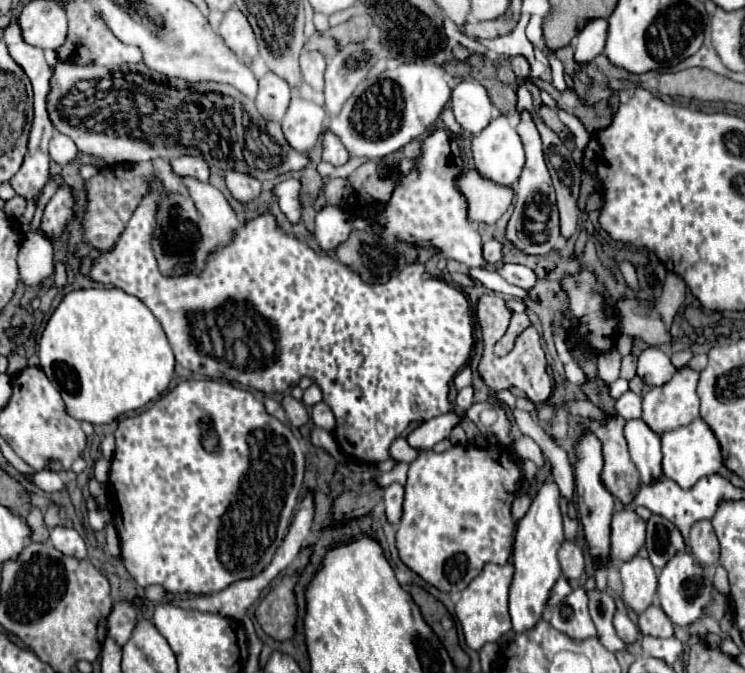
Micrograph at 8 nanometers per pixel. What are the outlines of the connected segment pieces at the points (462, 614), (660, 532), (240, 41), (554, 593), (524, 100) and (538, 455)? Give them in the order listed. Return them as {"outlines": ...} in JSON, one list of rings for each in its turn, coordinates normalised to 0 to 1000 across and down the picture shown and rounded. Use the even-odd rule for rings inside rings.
{"outlines":[[[[654,838],[648,850],[621,877],[619,892],[611,897],[611,915],[624,939],[624,954],[635,966],[646,966],[656,954],[667,954],[686,936],[686,918],[681,909],[681,880],[689,862],[689,838]]],[[[877,764],[868,773],[868,805],[866,814],[871,820],[871,832],[879,844],[890,844],[909,820],[919,814],[919,802],[911,785],[903,776]]],[[[310,12],[302,21],[299,33],[294,36],[294,51],[323,92],[337,95],[345,86],[342,51],[332,33],[332,24],[321,12]]],[[[750,859],[748,862],[748,868],[742,871],[742,877],[740,877],[740,889],[737,889],[737,897],[748,897],[750,892],[756,892],[756,889],[761,889],[761,883],[766,883],[766,877],[769,877],[769,871],[766,871],[766,865],[761,862],[761,859]]],[[[699,125],[697,128],[697,137],[694,137],[694,160],[697,163],[702,163],[702,160],[707,160],[707,163],[715,163],[715,149],[713,149],[713,137],[707,134],[707,128],[705,125]]],[[[699,648],[691,654],[691,672],[697,681],[705,681],[705,684],[713,684],[721,689],[721,695],[732,692],[732,678],[726,672],[726,666],[721,663],[721,657],[710,648]]]]}

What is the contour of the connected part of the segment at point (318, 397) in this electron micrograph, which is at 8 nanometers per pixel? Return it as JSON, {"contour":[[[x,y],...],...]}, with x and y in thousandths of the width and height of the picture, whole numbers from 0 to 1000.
{"contour":[[[420,568],[412,579],[409,579],[409,588],[407,588],[407,600],[412,600],[412,603],[420,603],[420,600],[426,600],[426,597],[431,597],[434,594],[434,582],[428,579],[428,574]]]}

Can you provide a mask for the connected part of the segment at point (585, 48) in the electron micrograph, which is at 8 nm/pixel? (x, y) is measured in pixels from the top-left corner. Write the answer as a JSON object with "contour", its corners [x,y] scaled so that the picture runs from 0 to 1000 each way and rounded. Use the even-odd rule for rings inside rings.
{"contour":[[[793,30],[788,39],[777,48],[774,65],[772,65],[772,92],[774,95],[791,95],[809,77],[815,53],[815,30]]]}

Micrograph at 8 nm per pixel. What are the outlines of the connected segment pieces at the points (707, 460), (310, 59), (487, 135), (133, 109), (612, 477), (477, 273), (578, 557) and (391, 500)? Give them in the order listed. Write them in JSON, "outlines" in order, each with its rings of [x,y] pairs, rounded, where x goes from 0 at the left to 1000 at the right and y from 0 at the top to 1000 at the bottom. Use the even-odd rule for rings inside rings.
{"outlines":[[[[933,621],[922,633],[890,642],[887,669],[890,669],[890,686],[887,686],[890,704],[895,710],[906,713],[914,725],[928,725],[938,710],[954,707],[954,704],[965,701],[965,695],[970,692],[965,657],[962,657],[960,645],[954,642],[954,636],[941,621]]],[[[404,80],[404,113],[420,134],[434,134],[436,86],[431,80]]],[[[670,172],[670,175],[659,178],[659,184],[635,205],[632,223],[635,223],[638,250],[648,264],[654,264],[664,273],[672,273],[672,276],[691,276],[691,270],[697,267],[697,259],[702,253],[702,244],[705,244],[705,223],[702,223],[702,211],[699,211],[691,187],[686,184],[686,178],[681,172]]],[[[79,92],[77,101],[71,104],[71,116],[68,116],[68,137],[66,137],[66,146],[63,146],[63,160],[66,160],[66,175],[71,181],[71,187],[90,199],[101,214],[103,220],[111,226],[111,229],[125,229],[136,238],[141,238],[144,244],[160,244],[160,241],[189,241],[189,238],[203,238],[203,235],[240,235],[240,232],[248,232],[248,229],[256,229],[256,232],[270,232],[275,235],[286,250],[297,250],[297,253],[321,253],[321,256],[329,256],[329,259],[337,259],[340,264],[345,267],[366,267],[383,256],[399,256],[399,253],[407,253],[415,247],[415,232],[409,226],[399,226],[388,217],[388,211],[383,208],[380,202],[380,193],[377,193],[377,184],[374,181],[364,181],[364,178],[356,178],[345,160],[342,160],[342,152],[337,152],[334,146],[329,146],[323,140],[323,146],[318,143],[315,131],[305,128],[305,125],[294,125],[294,122],[262,122],[259,128],[251,122],[251,119],[243,119],[243,116],[224,116],[208,104],[203,104],[195,92],[184,92],[184,95],[162,95],[162,98],[101,98],[101,95],[90,95],[90,92]]],[[[817,618],[804,636],[799,636],[799,645],[809,657],[809,681],[812,681],[809,707],[807,707],[809,719],[836,749],[844,749],[858,710],[844,681],[842,657],[836,648],[836,630],[839,630],[836,621]],[[836,704],[844,704],[847,713],[839,713]]],[[[632,398],[630,407],[658,431],[701,444],[710,443],[707,432],[683,422],[666,403],[656,404],[648,398]]],[[[758,802],[753,817],[750,817],[750,835],[756,844],[756,853],[764,862],[774,862],[780,856],[780,850],[785,847],[785,826],[783,817],[774,811],[774,805]]],[[[525,719],[514,728],[514,740],[517,740],[517,764],[519,773],[528,779],[528,785],[536,782],[538,767],[541,767],[541,740],[544,740],[544,728],[538,719]]]]}

